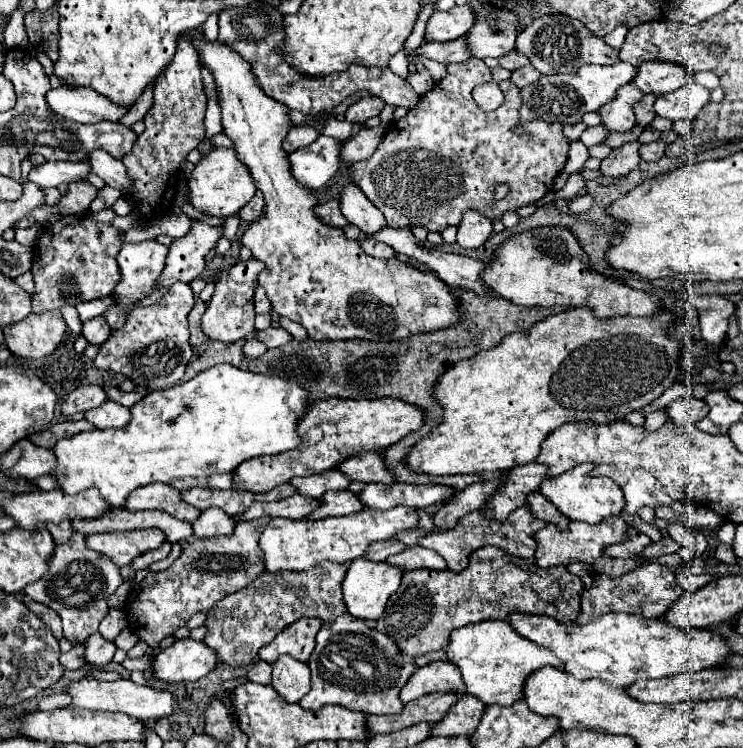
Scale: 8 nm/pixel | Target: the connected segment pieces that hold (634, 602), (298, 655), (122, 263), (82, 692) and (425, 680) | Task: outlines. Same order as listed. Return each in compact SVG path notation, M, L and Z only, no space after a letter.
M654 563L654 565L642 565L626 575L610 579L608 575L594 575L592 587L584 589L580 595L582 601L582 611L578 617L578 623L586 623L598 615L604 615L608 611L622 611L622 613L640 613L648 619L662 617L670 605L684 595L682 585L676 579L676 571L672 567Z
M298 619L292 625L288 625L270 645L260 649L260 659L266 663L274 663L280 655L288 653L294 659L306 663L310 653L316 647L316 633L320 631L322 621L320 619Z
M142 241L142 243L124 243L120 253L118 253L118 267L120 267L120 283L118 287L114 287L112 291L112 299L114 303L102 313L102 317L106 319L106 323L116 331L118 327L122 327L130 315L130 307L136 305L138 301L146 299L150 293L156 291L158 285L158 277L162 275L164 267L166 267L166 257L168 257L168 247L160 245L158 241Z
M86 677L82 681L76 681L70 685L68 693L74 697L72 707L76 709L98 709L98 711L122 711L128 713L132 717L142 719L144 723L148 723L150 727L162 719L162 717L170 717L174 713L174 705L176 705L176 697L170 691L160 691L154 689L150 685L138 685L130 679L120 679L120 681L98 681L92 677Z
M436 661L424 667L418 667L408 679L408 683L402 687L400 699L402 703L408 703L426 693L434 693L434 691L458 691L458 693L466 691L462 683L462 675L454 667L454 663Z

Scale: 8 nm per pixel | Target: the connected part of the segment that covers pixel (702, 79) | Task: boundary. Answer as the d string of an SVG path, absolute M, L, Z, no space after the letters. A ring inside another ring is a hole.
M708 71L708 73L696 73L692 79L694 79L698 85L704 85L704 87L710 89L710 91L718 87L718 75L716 75L716 73L710 73L710 71Z

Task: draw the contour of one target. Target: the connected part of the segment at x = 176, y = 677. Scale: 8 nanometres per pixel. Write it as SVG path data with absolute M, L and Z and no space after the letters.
M192 637L186 639L178 639L174 641L172 647L160 651L154 659L154 675L158 679L164 681L174 681L174 683L182 683L182 681L198 681L200 677L208 675L218 663L218 655L214 655L214 651L210 651L210 647L206 647L204 641L194 641Z

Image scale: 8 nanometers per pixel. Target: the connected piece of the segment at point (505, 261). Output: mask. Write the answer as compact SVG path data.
M536 227L530 231L522 231L510 235L494 253L494 259L488 263L486 271L482 271L482 281L502 299L516 303L516 305L572 305L572 307L590 307L596 317L616 317L616 315L636 315L636 317L650 317L660 311L658 297L648 295L644 291L636 291L624 283L612 281L596 271L590 269L590 257L584 253L580 241L574 233L566 227Z

